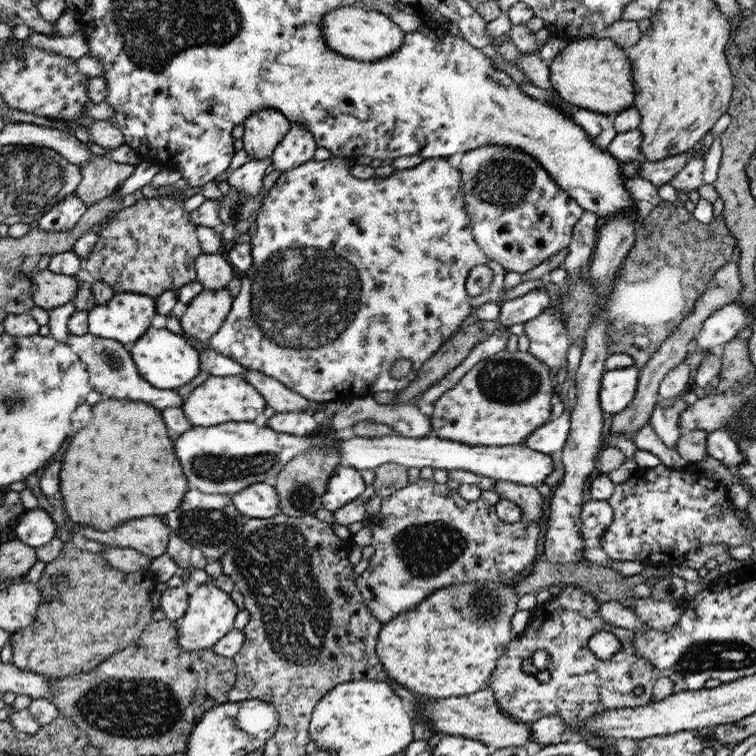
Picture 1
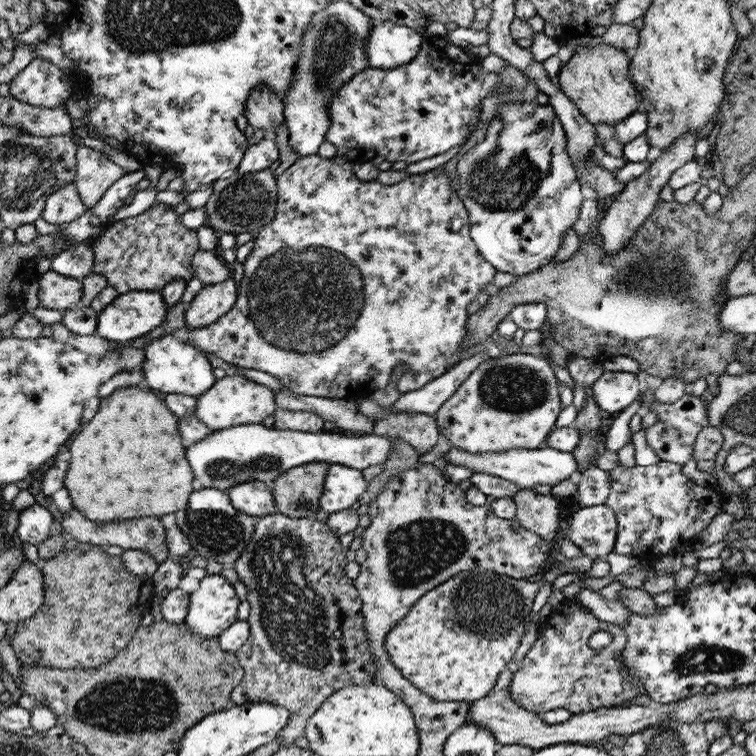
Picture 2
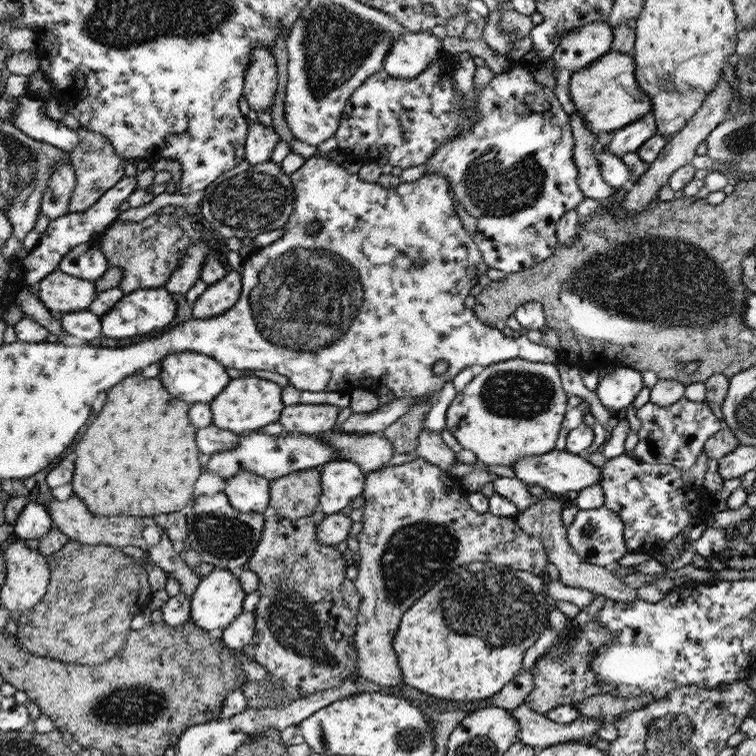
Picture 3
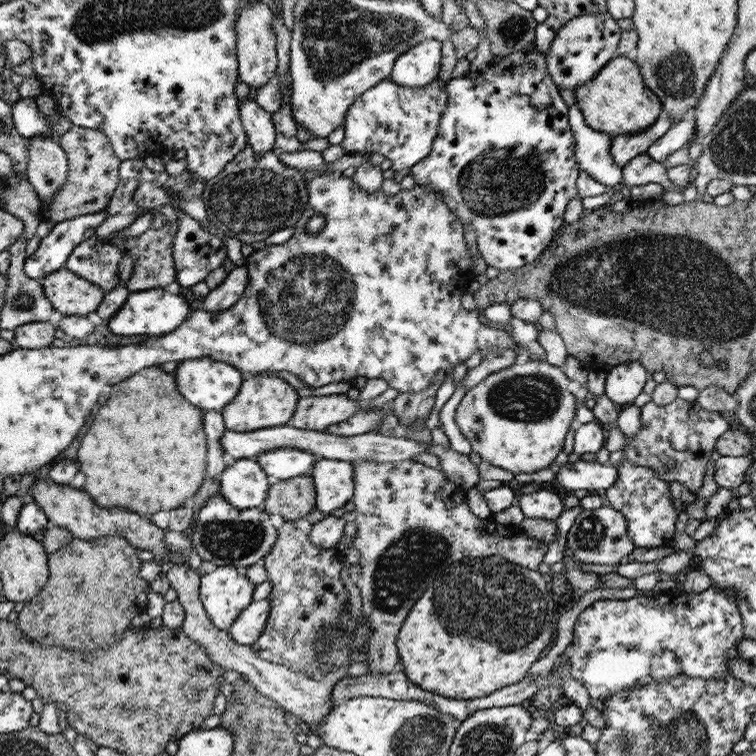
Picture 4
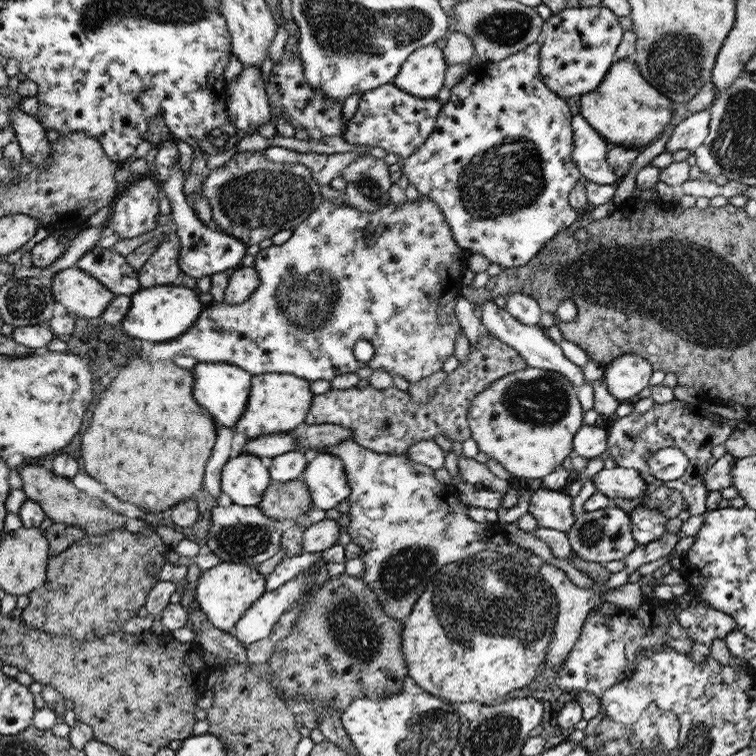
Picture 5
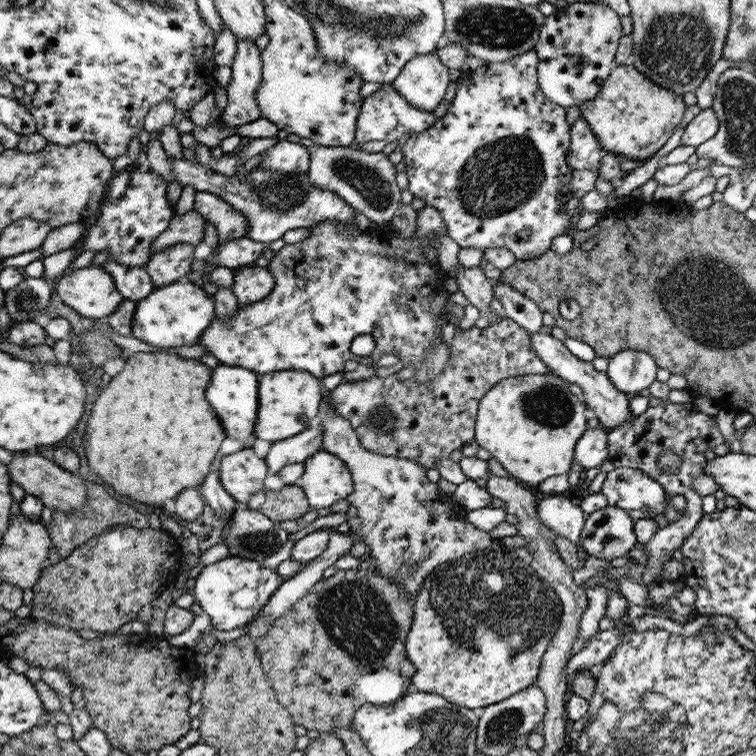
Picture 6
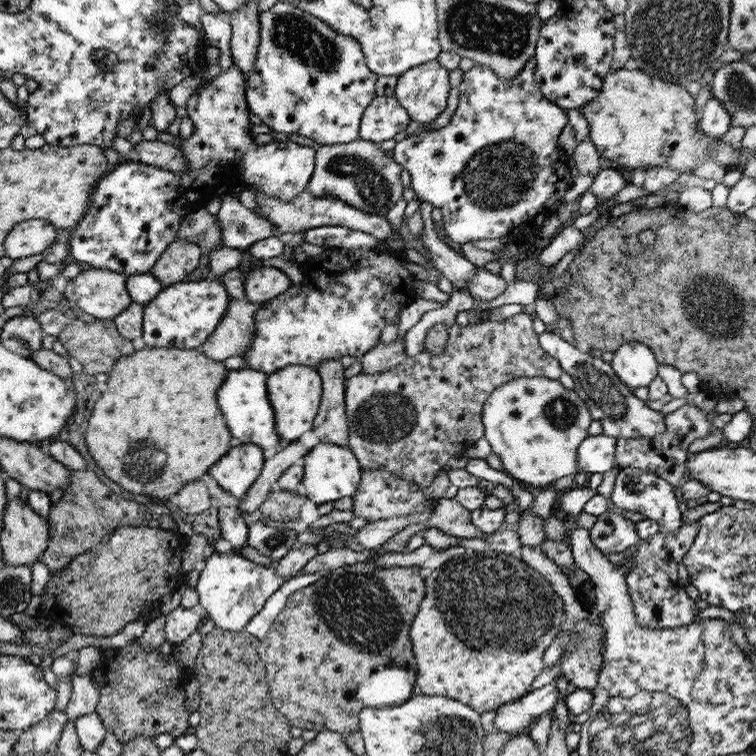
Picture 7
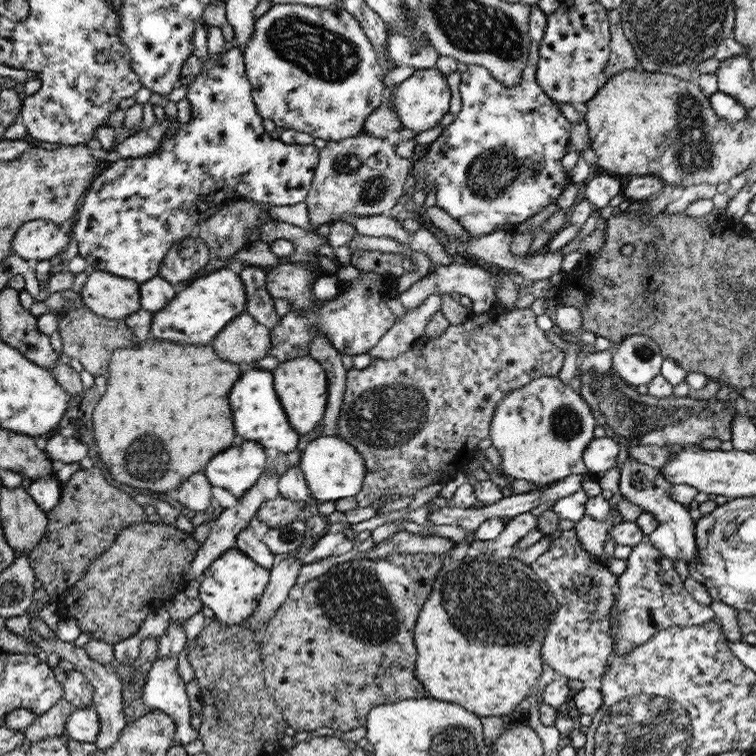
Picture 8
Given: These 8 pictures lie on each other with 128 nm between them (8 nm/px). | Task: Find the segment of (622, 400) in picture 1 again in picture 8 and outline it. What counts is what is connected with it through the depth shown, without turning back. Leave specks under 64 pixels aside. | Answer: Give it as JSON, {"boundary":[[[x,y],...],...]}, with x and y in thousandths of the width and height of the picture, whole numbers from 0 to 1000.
{"boundary":[[[833,443],[815,460],[810,481],[821,503],[843,513],[857,509],[865,499],[874,496],[878,475],[873,456],[865,448]]]}

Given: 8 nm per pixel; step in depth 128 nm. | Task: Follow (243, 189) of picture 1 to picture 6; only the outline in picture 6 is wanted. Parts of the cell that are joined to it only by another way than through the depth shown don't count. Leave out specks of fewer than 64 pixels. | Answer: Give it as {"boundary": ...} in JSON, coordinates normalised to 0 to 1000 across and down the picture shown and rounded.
{"boundary":[[[313,53],[306,106],[298,115],[302,134],[291,156],[296,167],[319,168],[347,155],[344,143],[339,140],[347,89],[345,67],[339,56]]]}

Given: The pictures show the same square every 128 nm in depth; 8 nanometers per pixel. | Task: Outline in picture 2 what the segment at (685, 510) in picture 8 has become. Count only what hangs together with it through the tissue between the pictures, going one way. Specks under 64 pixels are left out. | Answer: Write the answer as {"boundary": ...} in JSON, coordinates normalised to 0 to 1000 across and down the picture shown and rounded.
{"boundary":[[[720,590],[718,594],[697,595],[679,594],[664,599],[634,599],[623,601],[610,594],[599,591],[589,602],[593,612],[615,615],[630,626],[643,626],[675,635],[689,647],[704,647],[710,640],[731,644],[746,635],[751,635],[757,627],[767,623],[765,610],[754,598],[739,598],[733,593]]]}

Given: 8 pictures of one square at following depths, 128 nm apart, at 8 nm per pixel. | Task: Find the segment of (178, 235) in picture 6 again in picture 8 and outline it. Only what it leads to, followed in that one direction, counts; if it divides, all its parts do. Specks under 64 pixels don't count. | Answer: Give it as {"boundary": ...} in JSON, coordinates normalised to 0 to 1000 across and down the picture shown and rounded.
{"boundary":[[[315,265],[291,272],[283,283],[267,291],[262,296],[265,302],[262,312],[272,321],[280,337],[304,343],[316,331],[331,324],[325,323],[325,317],[328,317],[328,310],[333,310],[333,304],[341,304],[347,296],[361,290],[360,284],[349,276],[349,271],[344,274],[344,269],[336,269],[336,266]]]}

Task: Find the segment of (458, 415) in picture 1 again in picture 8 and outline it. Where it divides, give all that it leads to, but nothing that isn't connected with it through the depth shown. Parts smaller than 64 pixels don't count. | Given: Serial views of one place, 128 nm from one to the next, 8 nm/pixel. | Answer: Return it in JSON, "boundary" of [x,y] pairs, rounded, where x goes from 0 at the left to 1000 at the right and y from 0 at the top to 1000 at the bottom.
{"boundary":[[[714,499],[696,508],[685,517],[675,519],[657,538],[651,553],[647,579],[661,603],[664,612],[660,623],[676,635],[696,635],[712,646],[730,640],[735,635],[757,627],[778,626],[772,615],[772,595],[783,586],[790,560],[779,536],[765,517],[745,508],[738,499]]]}

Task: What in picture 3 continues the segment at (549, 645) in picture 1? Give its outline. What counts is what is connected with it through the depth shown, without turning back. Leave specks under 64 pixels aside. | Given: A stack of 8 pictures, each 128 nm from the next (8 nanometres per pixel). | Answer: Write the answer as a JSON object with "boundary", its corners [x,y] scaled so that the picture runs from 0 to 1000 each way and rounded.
{"boundary":[[[788,820],[775,823],[770,835],[761,840],[767,843],[766,848],[757,847],[755,841],[762,839],[759,829],[753,831],[751,841],[739,844],[738,849],[725,860],[704,884],[701,892],[706,893],[706,909],[693,925],[706,942],[721,946],[731,937],[741,933],[759,933],[766,937],[767,930],[780,921],[788,918],[803,918],[799,905],[788,897],[788,892],[780,886],[782,862],[790,860],[796,851],[802,851],[810,839],[807,833],[796,831],[796,825]]]}

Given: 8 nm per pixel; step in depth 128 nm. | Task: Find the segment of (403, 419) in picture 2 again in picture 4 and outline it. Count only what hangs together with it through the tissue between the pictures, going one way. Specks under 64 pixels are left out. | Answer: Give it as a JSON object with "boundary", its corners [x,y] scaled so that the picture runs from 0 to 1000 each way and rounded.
{"boundary":[[[574,585],[569,590],[569,599],[579,604],[583,623],[598,640],[608,642],[618,648],[635,638],[631,614],[623,611],[620,603],[607,601],[598,594],[587,594]]]}

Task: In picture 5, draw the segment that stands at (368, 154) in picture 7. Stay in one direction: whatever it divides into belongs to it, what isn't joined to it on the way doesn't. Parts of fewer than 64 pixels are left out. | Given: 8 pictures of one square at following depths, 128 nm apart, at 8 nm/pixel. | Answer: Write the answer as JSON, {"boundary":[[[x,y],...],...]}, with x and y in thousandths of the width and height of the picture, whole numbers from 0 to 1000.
{"boundary":[[[479,205],[471,208],[468,213],[460,216],[450,228],[450,234],[458,239],[458,251],[460,270],[479,278],[479,280],[500,280],[505,272],[517,270],[516,249],[519,249],[519,235],[515,220],[508,210],[495,205]]]}

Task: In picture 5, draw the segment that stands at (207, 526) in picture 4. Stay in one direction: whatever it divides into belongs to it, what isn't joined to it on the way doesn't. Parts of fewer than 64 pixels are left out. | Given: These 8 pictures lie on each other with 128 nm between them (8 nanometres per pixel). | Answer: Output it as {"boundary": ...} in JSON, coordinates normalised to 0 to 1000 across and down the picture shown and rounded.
{"boundary":[[[307,665],[300,672],[284,671],[279,676],[279,697],[275,701],[271,725],[284,730],[292,743],[341,749],[370,728],[373,693],[353,685],[341,669],[316,669]]]}

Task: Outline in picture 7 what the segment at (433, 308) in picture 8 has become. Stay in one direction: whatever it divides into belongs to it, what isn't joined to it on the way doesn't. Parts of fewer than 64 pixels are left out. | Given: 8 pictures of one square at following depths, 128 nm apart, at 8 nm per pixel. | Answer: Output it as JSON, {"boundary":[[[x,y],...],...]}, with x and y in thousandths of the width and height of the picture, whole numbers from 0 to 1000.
{"boundary":[[[532,442],[515,455],[500,451],[497,458],[475,474],[481,495],[511,492],[537,475],[537,460],[534,459],[534,446],[532,446]]]}

